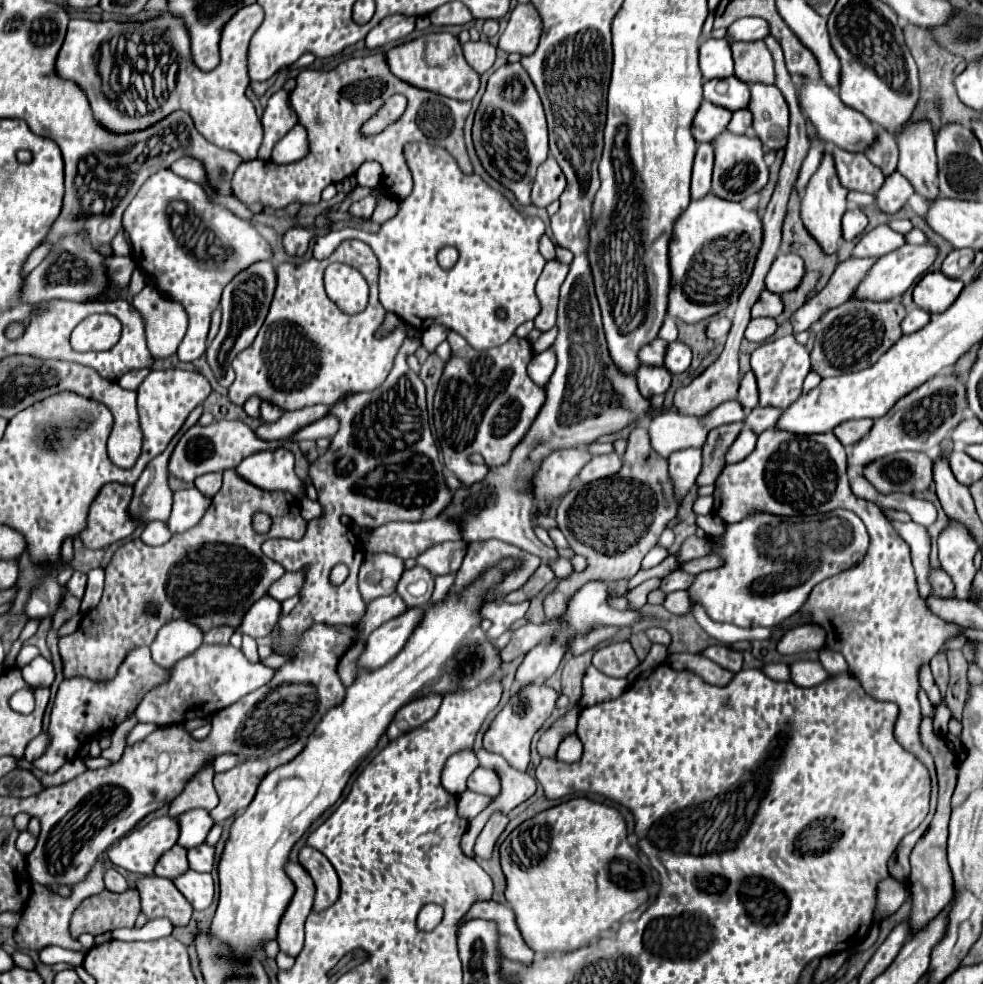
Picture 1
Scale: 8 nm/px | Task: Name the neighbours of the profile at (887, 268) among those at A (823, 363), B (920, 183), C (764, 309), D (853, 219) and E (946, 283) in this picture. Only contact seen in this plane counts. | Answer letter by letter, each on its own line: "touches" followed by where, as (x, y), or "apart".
A: touches (876, 300)
B: apart
C: apart
D: apart
E: touches (922, 276)

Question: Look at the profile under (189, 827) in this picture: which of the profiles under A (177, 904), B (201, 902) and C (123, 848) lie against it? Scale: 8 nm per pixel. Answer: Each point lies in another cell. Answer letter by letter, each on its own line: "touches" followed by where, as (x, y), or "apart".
A: apart
B: apart
C: touches (178, 828)

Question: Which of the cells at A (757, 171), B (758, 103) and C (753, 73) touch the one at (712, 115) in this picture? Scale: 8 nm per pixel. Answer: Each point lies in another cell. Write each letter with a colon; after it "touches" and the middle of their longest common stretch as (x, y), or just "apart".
A: touches (718, 135)
B: apart
C: apart

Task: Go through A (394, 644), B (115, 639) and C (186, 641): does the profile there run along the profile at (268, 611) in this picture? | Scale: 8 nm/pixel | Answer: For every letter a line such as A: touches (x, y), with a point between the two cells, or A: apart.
A: apart
B: touches (248, 608)
C: apart

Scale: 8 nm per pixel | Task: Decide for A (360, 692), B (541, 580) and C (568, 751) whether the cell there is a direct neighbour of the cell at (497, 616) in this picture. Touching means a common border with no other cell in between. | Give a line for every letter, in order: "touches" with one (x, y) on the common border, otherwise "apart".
A: touches (478, 611)
B: touches (516, 602)
C: apart

